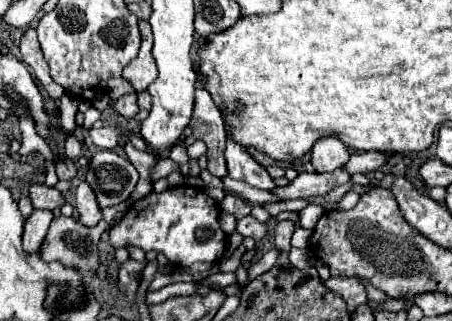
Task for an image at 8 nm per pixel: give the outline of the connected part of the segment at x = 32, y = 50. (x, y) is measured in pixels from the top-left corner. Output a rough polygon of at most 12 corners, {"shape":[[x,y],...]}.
{"shape":[[37,30],[21,38],[21,58],[45,86],[51,98],[61,98],[37,42]]}

